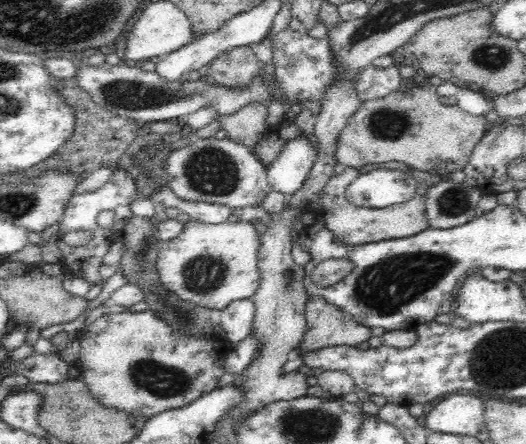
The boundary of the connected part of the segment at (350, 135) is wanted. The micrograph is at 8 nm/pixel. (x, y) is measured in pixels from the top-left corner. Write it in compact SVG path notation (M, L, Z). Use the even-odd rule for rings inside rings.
M424 81L407 92L397 89L383 98L363 101L339 133L334 152L336 162L351 168L401 162L415 174L423 171L443 177L463 171L475 145L485 136L491 118L467 114L457 105L442 104L436 88Z

